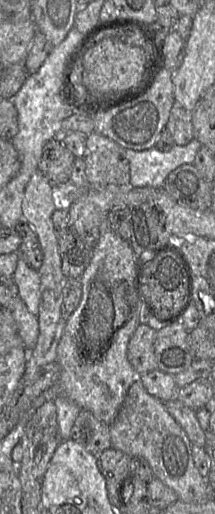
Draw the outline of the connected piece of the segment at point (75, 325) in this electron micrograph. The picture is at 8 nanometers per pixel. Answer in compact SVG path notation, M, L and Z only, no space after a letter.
M107 218L100 226L100 236L93 256L81 277L82 297L79 305L65 322L57 346L56 362L60 368L59 383L64 396L81 409L89 410L96 419L110 425L116 418L131 384L139 377L127 358L127 347L139 322L139 301L133 287L137 259L128 241L111 228Z

